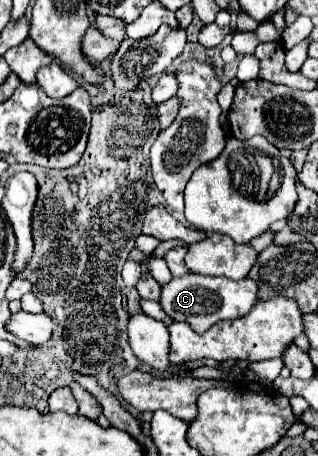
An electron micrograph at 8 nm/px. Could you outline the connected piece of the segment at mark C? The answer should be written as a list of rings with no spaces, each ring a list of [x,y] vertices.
[[[191,274],[183,278],[173,278],[169,284],[165,284],[161,292],[161,304],[173,320],[189,322],[193,330],[205,332],[219,320],[235,320],[235,318],[247,316],[253,304],[257,304],[259,300],[257,292],[259,292],[257,282],[251,278],[235,282],[229,278],[211,278],[211,276]]]

